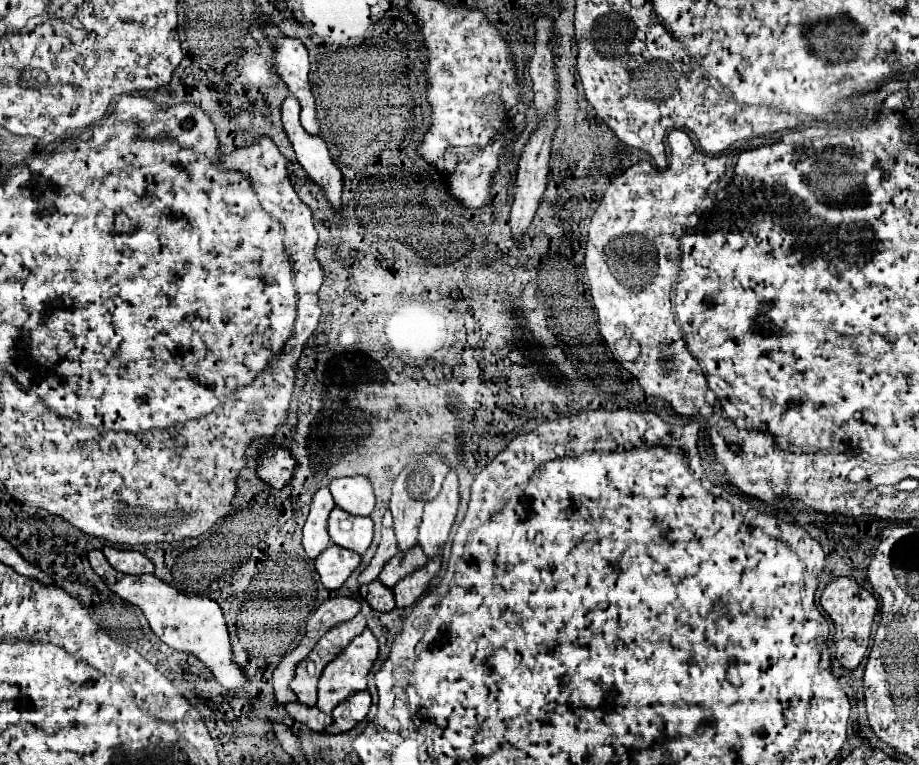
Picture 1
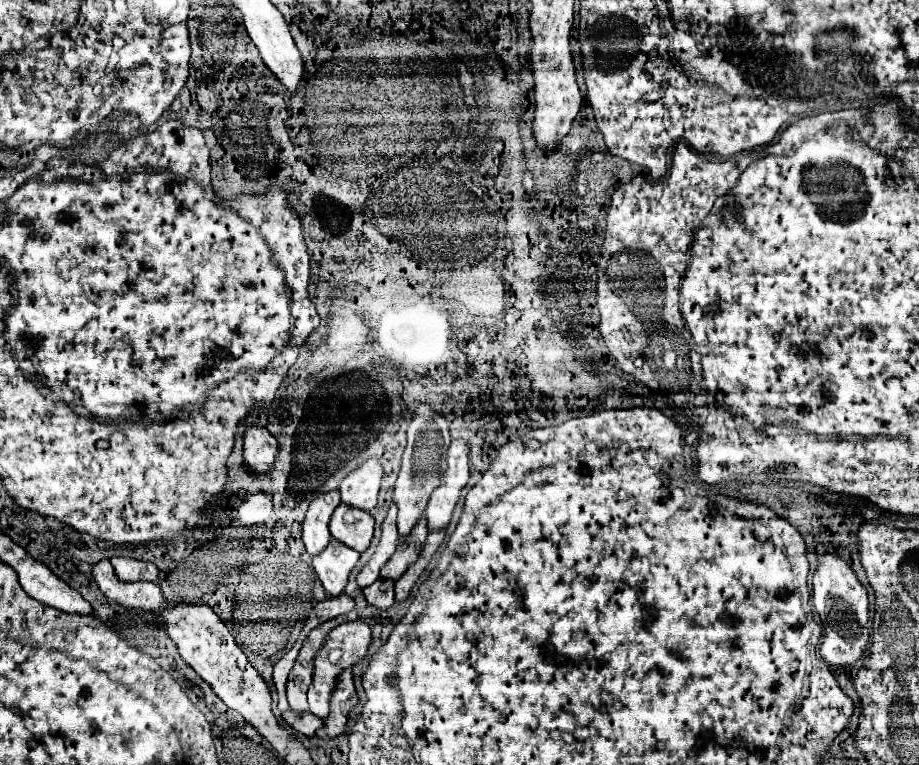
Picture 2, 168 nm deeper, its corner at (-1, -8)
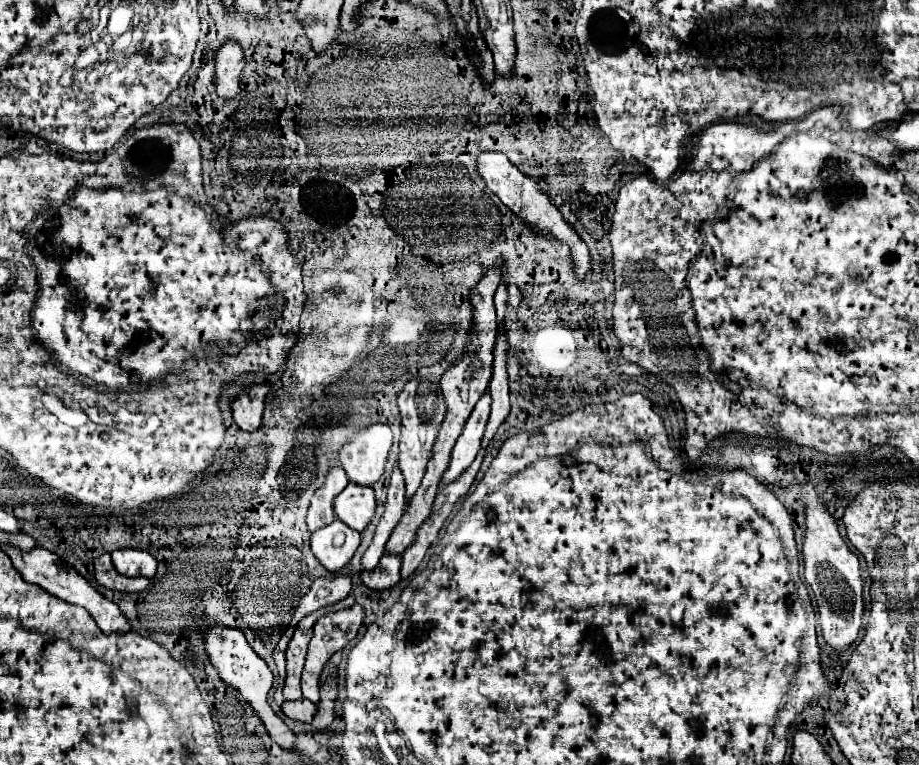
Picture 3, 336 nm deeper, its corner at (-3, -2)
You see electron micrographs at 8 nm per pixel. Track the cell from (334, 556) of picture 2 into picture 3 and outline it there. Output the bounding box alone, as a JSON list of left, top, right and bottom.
[310,520,360,574]

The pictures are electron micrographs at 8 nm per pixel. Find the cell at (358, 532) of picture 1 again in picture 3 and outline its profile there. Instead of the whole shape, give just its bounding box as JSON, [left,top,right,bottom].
[334,484,374,532]

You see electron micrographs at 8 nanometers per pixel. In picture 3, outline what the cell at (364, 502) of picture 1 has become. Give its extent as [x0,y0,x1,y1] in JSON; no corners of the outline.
[340,424,392,486]

